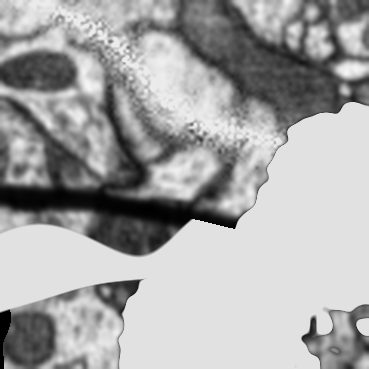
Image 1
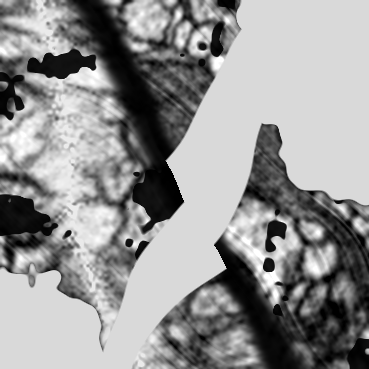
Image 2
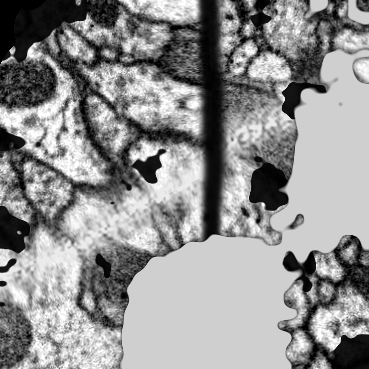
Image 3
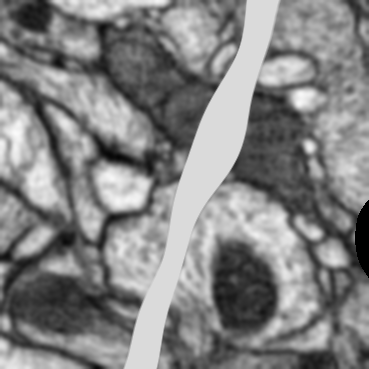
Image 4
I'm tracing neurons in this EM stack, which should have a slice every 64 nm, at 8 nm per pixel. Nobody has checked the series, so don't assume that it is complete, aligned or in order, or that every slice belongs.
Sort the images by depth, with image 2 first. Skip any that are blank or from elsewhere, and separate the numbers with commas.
2, 4, 3, 1

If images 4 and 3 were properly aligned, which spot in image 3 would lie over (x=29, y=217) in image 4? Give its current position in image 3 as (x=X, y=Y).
(x=71, y=190)

